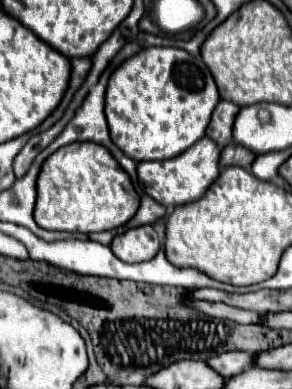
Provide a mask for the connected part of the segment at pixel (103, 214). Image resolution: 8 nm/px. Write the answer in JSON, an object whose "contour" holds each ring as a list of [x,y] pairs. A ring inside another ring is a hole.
{"contour":[[[71,143],[57,149],[41,165],[33,219],[49,231],[93,233],[125,225],[139,207],[131,179],[121,171],[111,153],[97,143]]]}

